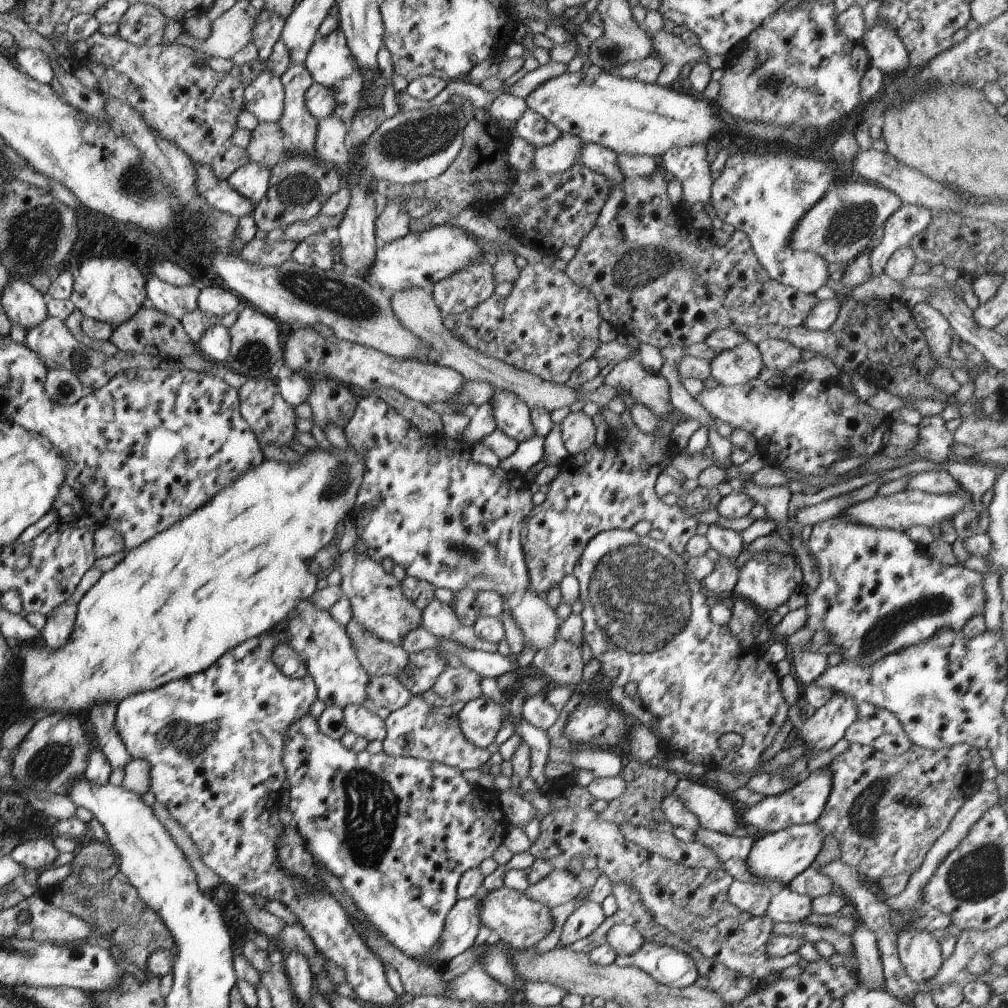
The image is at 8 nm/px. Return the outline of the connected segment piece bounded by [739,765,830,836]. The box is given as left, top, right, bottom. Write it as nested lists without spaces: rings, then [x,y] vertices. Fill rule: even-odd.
[[[827,765],[822,771],[817,769],[810,772],[810,776],[797,785],[793,785],[791,789],[786,789],[777,795],[767,795],[763,800],[755,802],[753,806],[745,806],[739,810],[739,822],[757,836],[788,828],[789,825],[816,823],[823,811],[829,792],[830,771]]]

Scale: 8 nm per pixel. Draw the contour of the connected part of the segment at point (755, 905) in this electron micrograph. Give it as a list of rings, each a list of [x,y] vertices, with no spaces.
[[[733,881],[727,890],[728,902],[739,911],[762,916],[772,898],[767,886]]]

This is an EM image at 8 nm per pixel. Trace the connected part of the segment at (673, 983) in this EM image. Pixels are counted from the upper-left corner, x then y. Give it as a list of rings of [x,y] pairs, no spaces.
[[[644,941],[634,954],[617,955],[613,963],[643,970],[658,984],[669,987],[687,987],[697,978],[696,965],[688,955],[650,941]]]

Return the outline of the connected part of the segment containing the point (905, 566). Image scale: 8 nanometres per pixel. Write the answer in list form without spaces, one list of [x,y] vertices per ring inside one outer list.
[[[845,515],[825,520],[824,522],[812,526],[811,535],[806,542],[808,552],[816,560],[818,572],[820,574],[819,585],[806,598],[806,626],[814,632],[822,629],[828,633],[830,642],[838,647],[838,653],[842,657],[842,661],[856,663],[857,665],[869,665],[888,653],[893,653],[904,647],[918,644],[927,638],[930,638],[936,631],[940,629],[951,629],[959,631],[974,615],[982,614],[984,606],[984,595],[982,590],[982,576],[973,570],[965,569],[959,566],[946,566],[931,561],[925,554],[924,547],[911,542],[903,531],[895,531],[887,528],[874,528],[863,524],[858,524]]]

